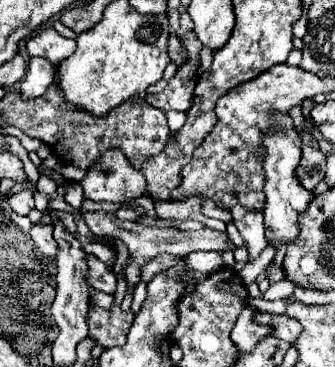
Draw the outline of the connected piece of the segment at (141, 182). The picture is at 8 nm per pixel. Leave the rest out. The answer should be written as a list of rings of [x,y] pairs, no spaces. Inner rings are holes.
[[[110,150],[100,158],[100,164],[86,170],[86,178],[80,182],[84,188],[84,196],[88,200],[106,200],[106,202],[122,202],[128,204],[132,198],[142,196],[146,192],[146,178],[140,168],[134,168],[132,162],[120,150]]]

